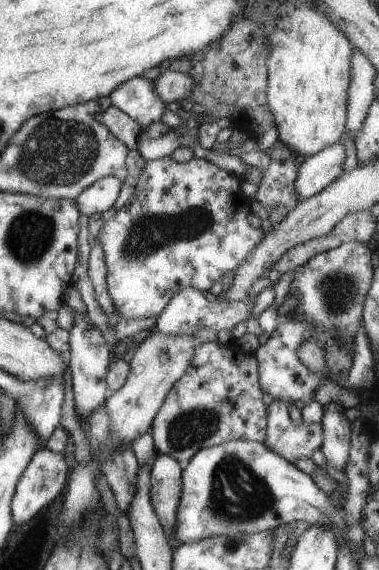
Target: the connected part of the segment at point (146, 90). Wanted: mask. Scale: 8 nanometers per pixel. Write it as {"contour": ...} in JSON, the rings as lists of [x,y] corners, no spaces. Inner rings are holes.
{"contour":[[[143,77],[129,78],[109,96],[112,104],[131,116],[141,129],[161,121],[162,115],[168,110],[167,103],[157,96],[153,81]]]}

